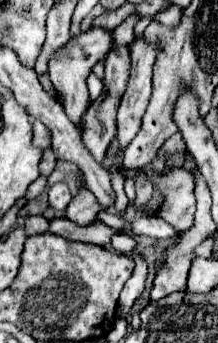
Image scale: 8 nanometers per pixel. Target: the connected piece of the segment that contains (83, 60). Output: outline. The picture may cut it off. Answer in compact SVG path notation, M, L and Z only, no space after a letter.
M94 27L90 31L84 31L80 37L70 39L48 63L50 81L54 83L58 91L58 103L62 105L66 117L70 117L70 121L78 127L82 125L82 117L86 115L86 109L90 107L90 101L92 101L86 89L86 77L90 75L92 67L98 61L106 59L106 55L112 51L112 45L114 45L114 33L104 27Z

